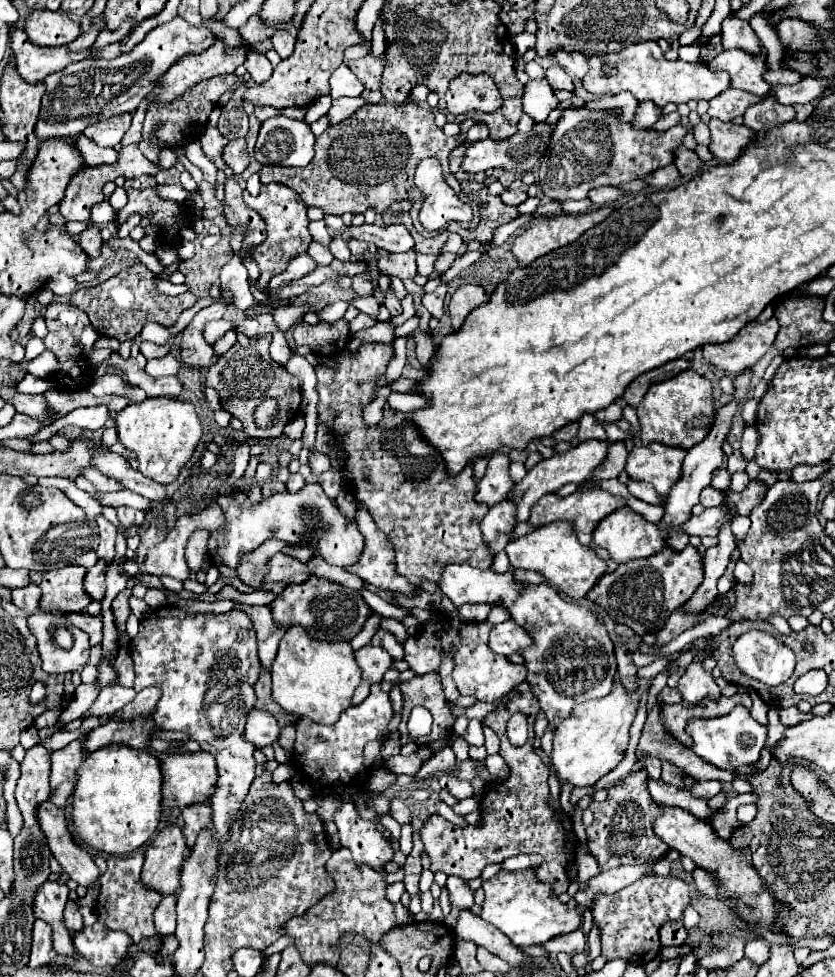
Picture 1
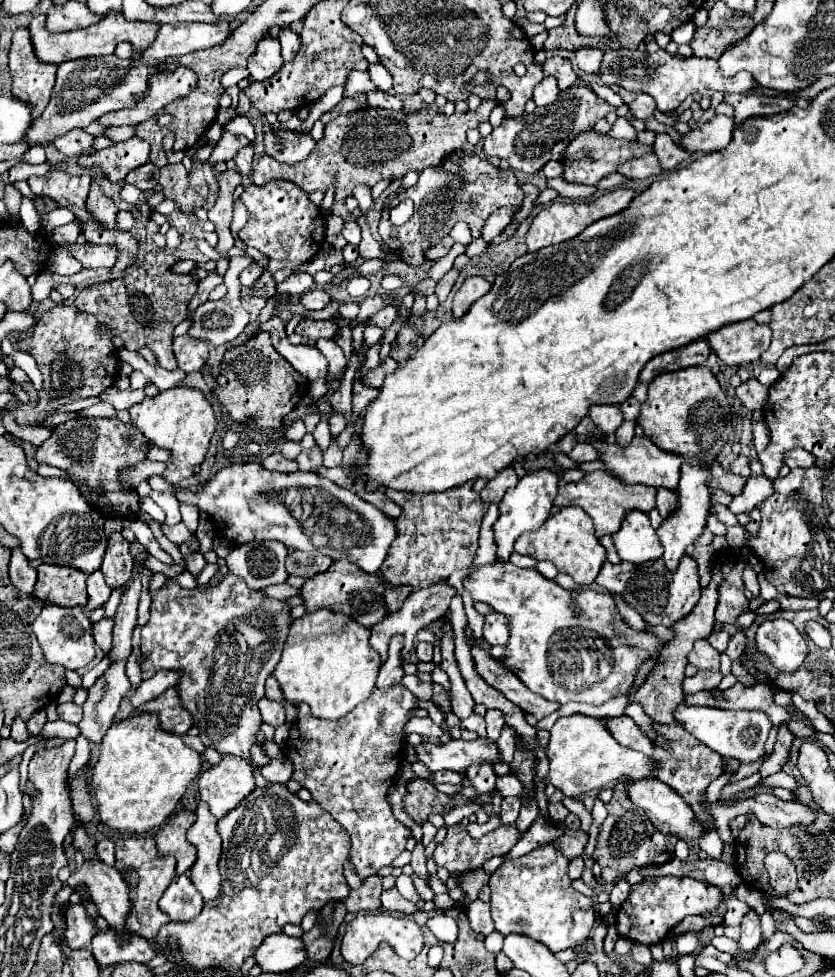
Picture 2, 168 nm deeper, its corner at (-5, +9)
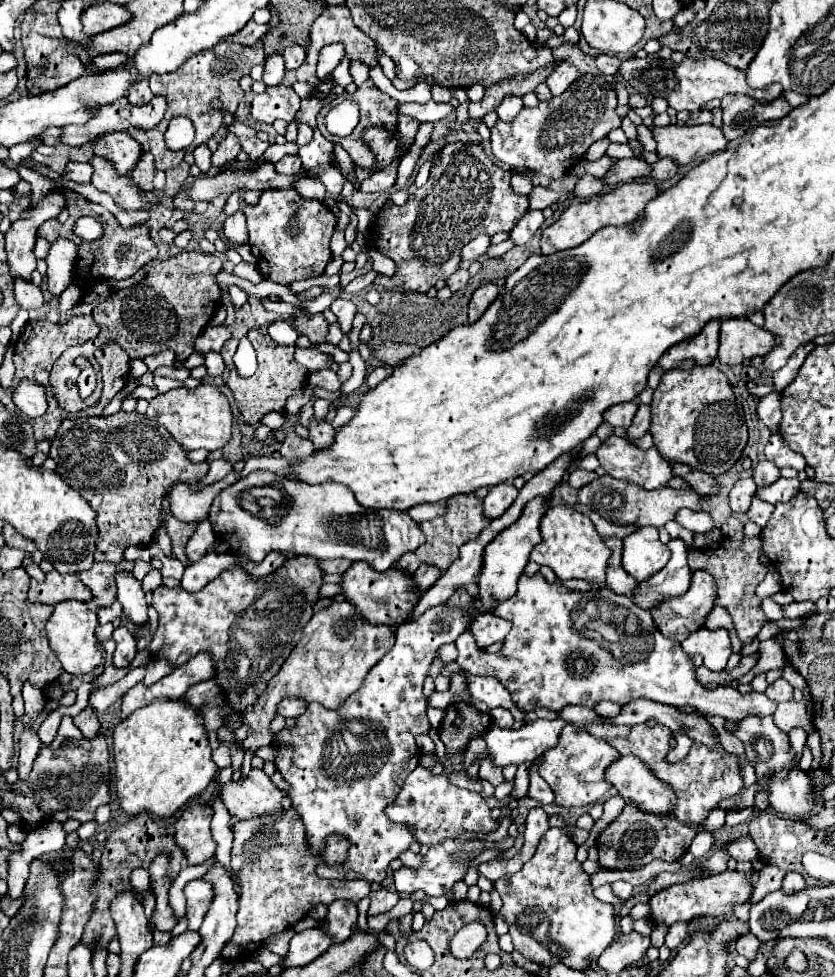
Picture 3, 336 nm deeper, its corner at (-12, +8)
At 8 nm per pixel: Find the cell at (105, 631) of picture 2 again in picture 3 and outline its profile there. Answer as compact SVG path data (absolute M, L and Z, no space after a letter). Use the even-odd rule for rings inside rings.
M118 626L114 632L112 632L112 638L116 642L116 650L114 650L114 666L118 668L128 668L130 662L134 660L136 656L136 640L134 636L130 634L130 630L126 626Z

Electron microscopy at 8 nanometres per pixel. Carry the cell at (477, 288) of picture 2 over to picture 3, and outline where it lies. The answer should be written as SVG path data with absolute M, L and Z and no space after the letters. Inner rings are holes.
M482 284L478 290L474 290L468 302L468 322L476 322L484 314L484 310L494 302L496 296L498 296L496 284Z

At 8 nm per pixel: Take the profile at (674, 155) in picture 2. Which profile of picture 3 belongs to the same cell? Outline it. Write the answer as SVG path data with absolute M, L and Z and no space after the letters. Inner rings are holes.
M660 158L658 162L652 164L652 178L656 180L668 180L678 172L678 164L674 164L670 158Z

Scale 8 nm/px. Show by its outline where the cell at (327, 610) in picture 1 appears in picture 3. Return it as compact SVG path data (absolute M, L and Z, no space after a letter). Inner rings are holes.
M354 562L342 574L342 580L338 584L342 588L344 598L358 610L358 614L364 620L368 620L372 624L392 626L392 624L404 622L420 598L420 592L414 588L412 578L408 574L404 574L402 570L396 570L396 568L390 568L386 572L376 572L366 562Z

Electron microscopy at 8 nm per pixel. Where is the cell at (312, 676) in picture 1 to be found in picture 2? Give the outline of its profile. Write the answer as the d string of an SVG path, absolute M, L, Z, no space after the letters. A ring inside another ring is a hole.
M329 609L295 619L281 661L273 671L283 697L293 705L307 703L311 713L321 719L341 719L347 715L375 687L381 657L369 645L369 635L371 631L355 623L355 619L347 619L347 615Z

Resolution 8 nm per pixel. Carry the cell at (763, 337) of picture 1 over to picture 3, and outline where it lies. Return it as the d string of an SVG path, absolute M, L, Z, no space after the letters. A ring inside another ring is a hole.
M748 318L722 320L720 324L720 350L718 360L728 366L742 364L752 356L764 356L774 348L776 336Z

